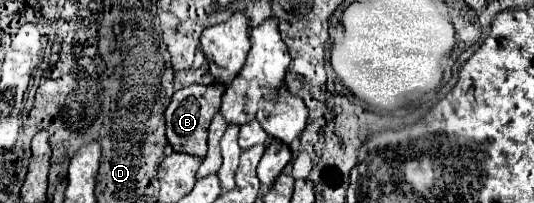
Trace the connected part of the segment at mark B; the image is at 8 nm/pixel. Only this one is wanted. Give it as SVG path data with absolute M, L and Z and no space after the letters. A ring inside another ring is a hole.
M194 84L194 86L178 90L172 96L172 102L166 108L166 138L168 138L170 146L174 148L174 152L194 154L194 156L200 156L200 158L206 156L208 128L210 128L214 114L218 114L218 106L222 104L220 102L222 94L224 94L222 84L210 84L210 86Z

